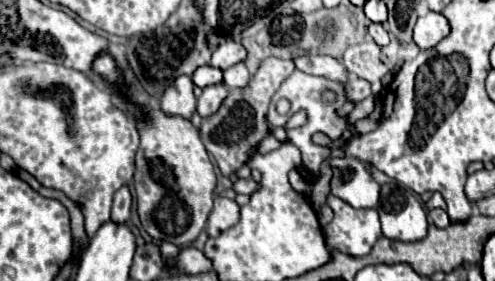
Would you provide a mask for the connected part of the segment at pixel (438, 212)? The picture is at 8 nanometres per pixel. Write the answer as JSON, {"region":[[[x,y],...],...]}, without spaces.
{"region":[[[432,209],[432,211],[428,213],[428,219],[430,219],[432,225],[436,225],[436,227],[440,227],[440,229],[444,229],[444,227],[450,225],[450,219],[448,219],[446,211],[442,211],[442,209]]]}

